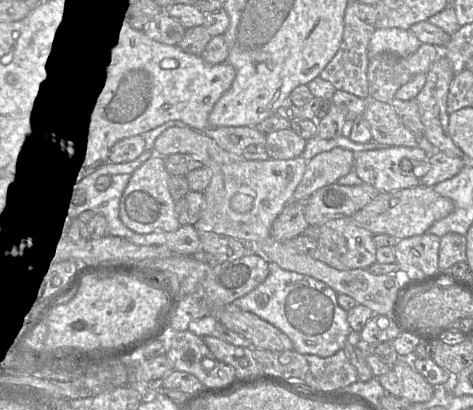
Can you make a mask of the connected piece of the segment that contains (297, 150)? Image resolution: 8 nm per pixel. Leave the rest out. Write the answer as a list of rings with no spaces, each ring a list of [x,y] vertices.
[[[281,129],[266,134],[265,151],[270,159],[288,160],[302,156],[306,140],[292,129]]]

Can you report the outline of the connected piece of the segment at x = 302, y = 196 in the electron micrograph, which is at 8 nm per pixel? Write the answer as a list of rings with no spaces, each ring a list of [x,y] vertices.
[[[335,147],[317,154],[307,162],[306,171],[294,192],[294,200],[306,200],[318,189],[337,183],[354,170],[354,153]]]

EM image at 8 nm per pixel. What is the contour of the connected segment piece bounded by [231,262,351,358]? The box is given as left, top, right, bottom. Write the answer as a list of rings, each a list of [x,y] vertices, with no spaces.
[[[273,262],[268,263],[268,268],[269,275],[260,285],[231,304],[280,329],[292,341],[294,350],[301,354],[325,358],[344,349],[351,328],[347,312],[338,304],[338,293],[319,280],[284,270]]]

